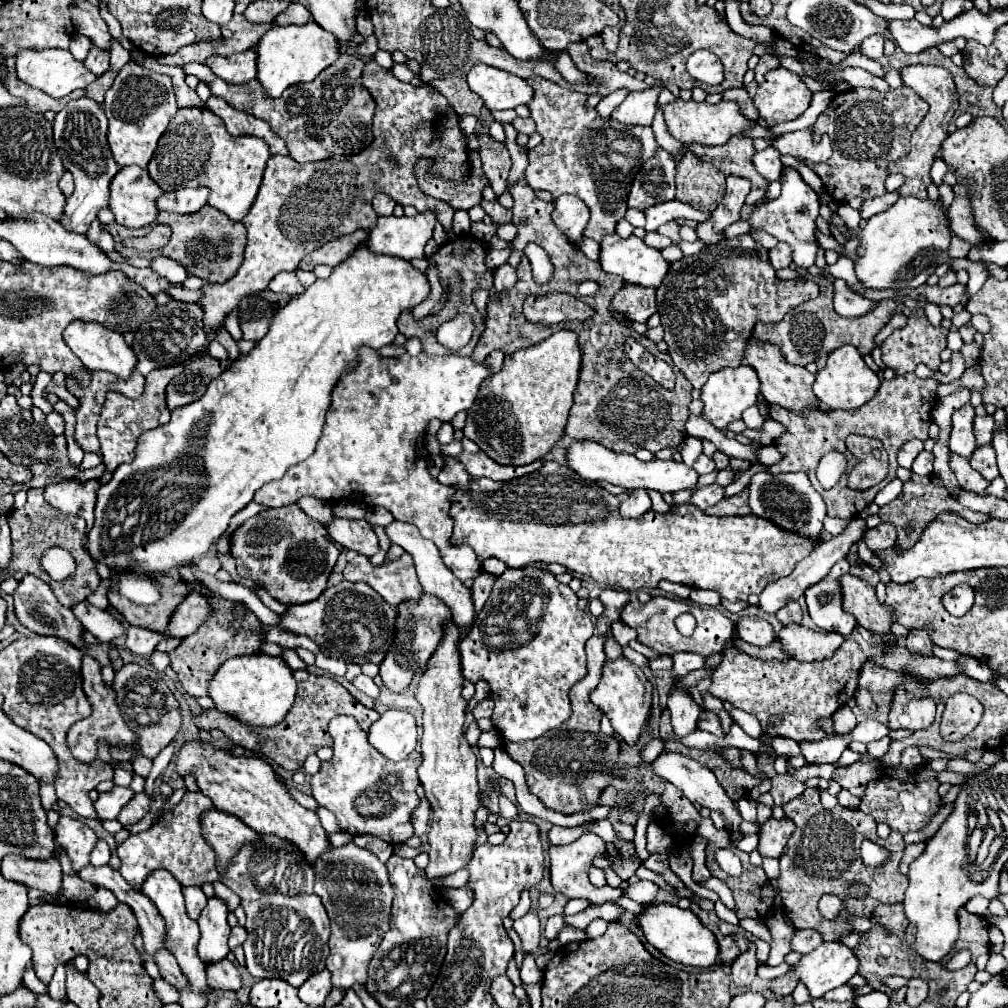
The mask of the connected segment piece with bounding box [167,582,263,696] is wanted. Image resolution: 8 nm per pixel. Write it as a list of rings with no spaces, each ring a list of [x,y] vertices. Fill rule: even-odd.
[[[187,582],[189,592],[199,592],[211,600],[211,616],[199,626],[199,630],[187,638],[181,640],[181,644],[169,652],[171,668],[177,674],[177,680],[187,696],[207,696],[207,680],[217,672],[217,668],[233,658],[233,656],[243,656],[243,654],[259,654],[261,644],[263,644],[263,624],[259,618],[245,608],[245,616],[235,616],[235,602],[221,598],[213,590],[209,590],[203,582]],[[233,626],[247,626],[245,630],[233,628]]]

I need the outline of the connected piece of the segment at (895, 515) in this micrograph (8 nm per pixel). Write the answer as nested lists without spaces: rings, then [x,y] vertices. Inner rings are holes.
[[[911,474],[911,480],[907,480],[907,482],[903,484],[903,492],[901,492],[893,502],[889,502],[887,506],[883,506],[883,508],[879,510],[879,518],[881,518],[883,522],[887,522],[887,524],[893,524],[893,526],[897,528],[897,544],[895,544],[895,548],[897,548],[899,552],[905,552],[905,550],[909,550],[909,548],[919,540],[919,536],[921,536],[921,532],[927,528],[927,524],[931,524],[939,514],[945,514],[945,512],[957,514],[957,516],[965,518],[965,520],[971,522],[971,524],[979,524],[979,522],[989,520],[989,516],[979,514],[979,512],[973,512],[973,510],[961,506],[957,500],[953,500],[953,498],[949,496],[949,492],[945,490],[943,482],[941,482],[935,474],[929,474],[929,476]],[[907,524],[913,526],[913,532],[911,532],[909,536],[905,534],[905,526],[907,526]]]

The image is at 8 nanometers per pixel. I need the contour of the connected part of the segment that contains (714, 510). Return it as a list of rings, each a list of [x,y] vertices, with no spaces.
[[[747,490],[705,510],[705,514],[711,514],[711,516],[747,516],[749,512],[751,508],[747,508]]]

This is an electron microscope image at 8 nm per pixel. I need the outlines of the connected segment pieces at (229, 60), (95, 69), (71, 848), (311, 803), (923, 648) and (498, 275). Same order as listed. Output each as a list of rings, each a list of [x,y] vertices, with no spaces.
[[[255,50],[231,54],[231,56],[209,56],[205,64],[211,72],[229,84],[247,84],[255,78]]]
[[[93,46],[89,56],[87,56],[87,60],[85,60],[85,68],[91,70],[95,76],[103,76],[109,70],[109,54],[107,52],[99,52]]]
[[[59,816],[59,822],[55,824],[55,842],[65,848],[65,854],[69,856],[73,864],[73,872],[79,872],[87,866],[87,858],[97,842],[95,832],[83,824],[81,820],[73,820],[69,816]]]
[[[289,788],[289,792],[291,792],[291,796],[293,796],[301,806],[305,806],[307,810],[317,812],[315,808],[319,808],[319,804],[315,802],[315,798],[313,798],[313,796],[305,796],[305,794],[301,794],[301,792],[299,792],[299,790],[295,790],[295,788]]]
[[[919,630],[919,632],[909,632],[909,636],[905,638],[905,646],[911,652],[923,652],[923,654],[931,654],[931,640],[927,640],[927,632]]]
[[[503,264],[501,268],[495,270],[493,278],[495,278],[495,290],[497,290],[497,292],[503,292],[503,290],[515,286],[517,274],[515,274],[515,268],[511,268],[509,264]]]

